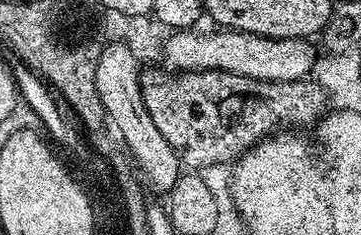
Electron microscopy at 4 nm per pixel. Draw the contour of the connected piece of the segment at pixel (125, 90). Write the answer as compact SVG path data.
M112 41L104 47L99 56L98 68L95 73L95 87L98 89L99 100L102 101L105 109L108 125L110 127L117 126L126 148L129 149L128 157L131 159L132 165L134 167L137 165L145 173L144 185L161 196L168 195L175 180L181 177L183 167L177 158L177 153L171 148L171 144L167 144L167 140L163 140L163 132L159 132L159 128L155 128L155 120L151 116L151 112L147 112L141 92L139 59L136 54L133 54L131 48L121 42Z

